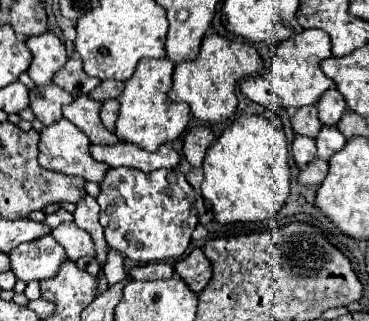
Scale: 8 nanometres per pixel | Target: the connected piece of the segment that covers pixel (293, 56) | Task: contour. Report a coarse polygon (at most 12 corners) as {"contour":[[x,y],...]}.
{"contour":[[303,30],[281,42],[271,68],[241,82],[269,108],[317,104],[335,88],[321,72],[331,40]]}

